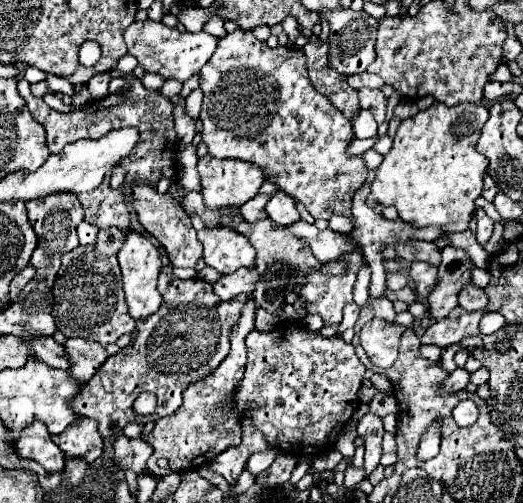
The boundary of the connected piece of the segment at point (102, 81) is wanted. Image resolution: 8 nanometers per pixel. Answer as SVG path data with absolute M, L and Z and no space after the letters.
M96 73L96 77L92 77L88 81L88 89L92 93L94 99L104 99L108 95L108 83L110 83L110 73Z

